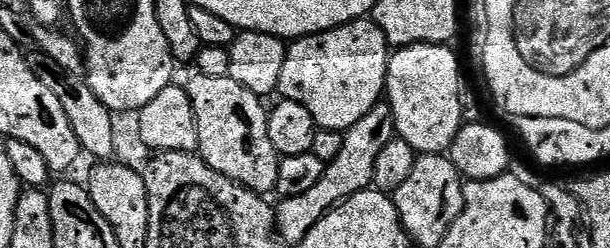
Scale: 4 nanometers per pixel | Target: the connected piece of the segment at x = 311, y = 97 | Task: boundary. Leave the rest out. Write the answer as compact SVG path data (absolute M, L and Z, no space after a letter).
M369 17L358 18L335 30L309 34L307 38L295 38L287 45L284 69L280 72L280 84L277 93L285 101L304 104L308 108L315 127L318 130L336 130L345 132L364 116L368 116L375 104L383 101L386 89L386 63L388 47L384 32Z

